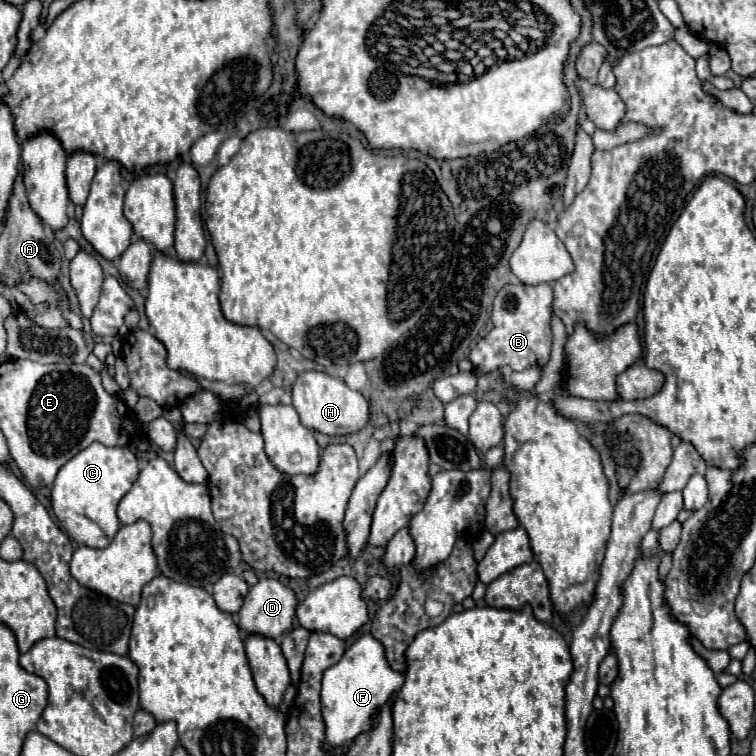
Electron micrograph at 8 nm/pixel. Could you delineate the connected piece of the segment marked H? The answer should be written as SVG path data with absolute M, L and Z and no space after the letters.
M305 371L297 377L293 383L293 407L297 409L305 427L329 437L357 433L369 423L367 399L359 391L349 389L341 379L319 371Z

